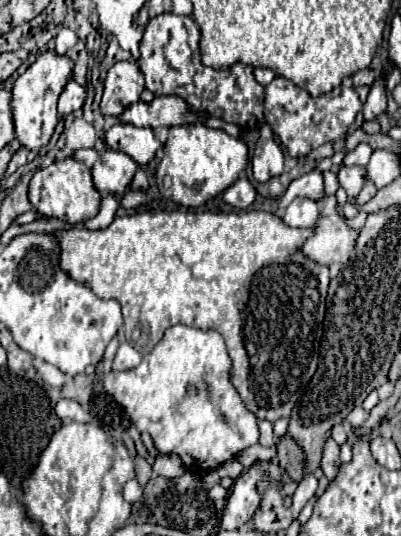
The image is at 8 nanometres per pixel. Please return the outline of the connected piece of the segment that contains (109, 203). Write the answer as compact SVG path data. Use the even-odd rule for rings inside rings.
M106 196L106 198L102 200L100 212L98 212L94 218L86 220L84 226L86 226L88 230L102 230L102 228L110 226L112 220L114 220L114 216L116 216L116 208L118 208L116 198L114 198L114 196Z

